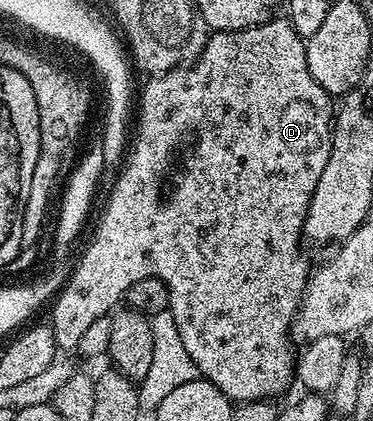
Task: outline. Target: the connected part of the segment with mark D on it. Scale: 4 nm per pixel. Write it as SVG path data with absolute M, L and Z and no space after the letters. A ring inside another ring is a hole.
M273 17L268 22L257 27L249 27L242 31L216 31L203 43L197 60L194 58L188 65L182 65L149 77L145 88L140 88L139 102L135 107L135 123L137 119L137 136L131 139L131 146L124 156L123 166L117 172L117 180L113 183L113 192L105 203L105 212L85 247L76 260L72 274L65 281L65 286L56 292L52 300L53 320L51 326L58 348L65 353L76 352L83 332L95 320L118 306L119 287L117 291L117 275L128 277L144 277L153 275L169 286L169 305L178 325L179 335L183 346L197 367L200 378L214 383L224 395L234 404L250 403L260 399L276 400L289 386L295 383L295 353L293 355L294 340L291 338L293 319L297 310L301 308L301 298L305 295L305 288L309 286L311 266L301 252L305 218L311 197L315 193L315 185L319 185L319 177L323 173L327 161L331 157L331 141L333 140L333 116L335 114L334 100L311 77L311 69L307 65L305 52L306 40L289 24L288 18ZM193 143L193 148L185 155L185 164L181 167L181 176L173 187L173 192L166 197L161 190L165 187L165 174L173 163L173 154L180 147Z

